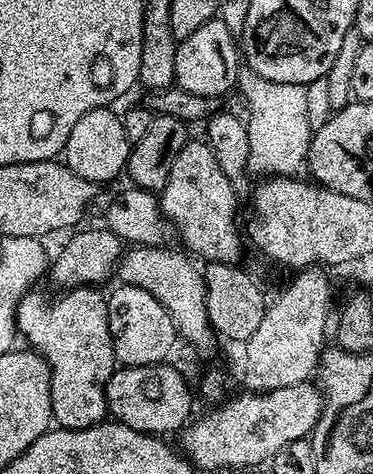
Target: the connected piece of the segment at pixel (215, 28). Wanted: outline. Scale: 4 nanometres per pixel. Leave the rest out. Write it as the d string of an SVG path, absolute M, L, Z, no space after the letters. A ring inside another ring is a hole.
M222 17L210 18L197 32L185 36L177 45L175 57L175 85L193 96L209 96L222 99L223 94L236 89L241 65L241 46L231 35L231 30L222 22Z

